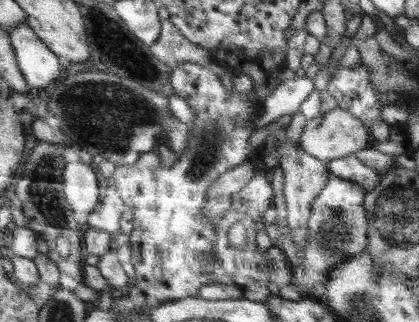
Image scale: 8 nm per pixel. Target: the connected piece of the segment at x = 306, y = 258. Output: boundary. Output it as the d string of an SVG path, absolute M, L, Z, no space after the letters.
M331 175L319 196L311 202L308 239L302 249L294 243L288 224L285 228L279 227L277 222L265 224L263 230L289 260L295 277L294 285L303 297L319 297L320 289L326 284L330 270L342 260L366 250L367 242L371 242L372 236L367 236L366 212L362 207L365 194L366 190L353 181Z

